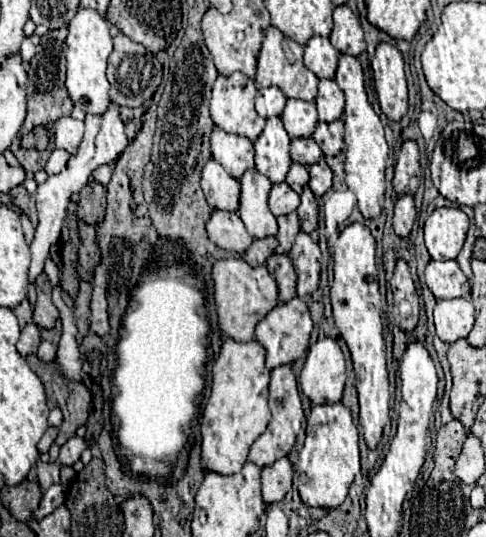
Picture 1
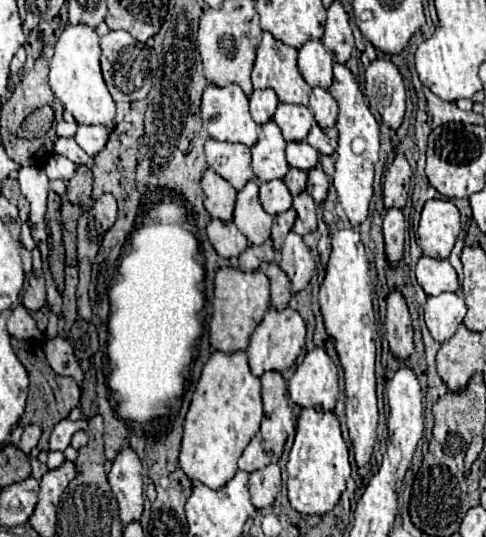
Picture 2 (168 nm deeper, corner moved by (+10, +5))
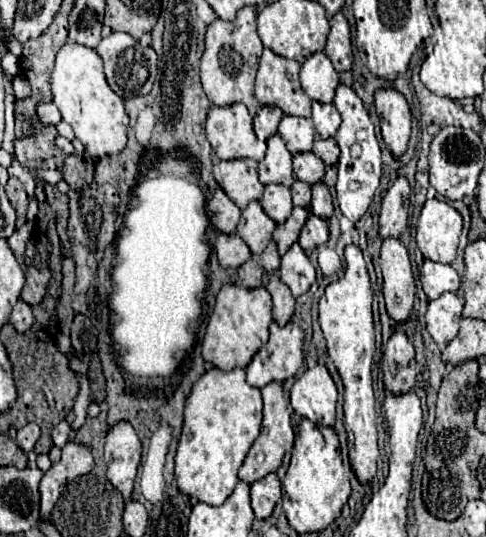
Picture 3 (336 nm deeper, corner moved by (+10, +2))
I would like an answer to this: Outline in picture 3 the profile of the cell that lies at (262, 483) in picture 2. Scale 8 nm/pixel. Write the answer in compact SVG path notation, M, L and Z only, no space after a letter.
M269 473L267 477L251 485L251 507L257 519L267 519L273 513L273 507L279 499L281 499L281 483L277 479L277 473Z

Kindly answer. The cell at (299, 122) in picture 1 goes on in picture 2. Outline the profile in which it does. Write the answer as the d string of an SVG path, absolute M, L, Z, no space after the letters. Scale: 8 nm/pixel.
M279 102L273 122L279 126L279 130L287 142L299 142L299 140L305 140L307 132L311 130L313 114L305 106Z

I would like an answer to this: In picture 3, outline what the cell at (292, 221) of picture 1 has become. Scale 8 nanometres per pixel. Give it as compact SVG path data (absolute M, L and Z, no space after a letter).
M293 207L293 215L275 229L273 233L273 239L277 241L277 247L279 247L279 255L285 255L287 249L299 239L299 233L305 225L309 217L309 211L303 209L303 207Z

